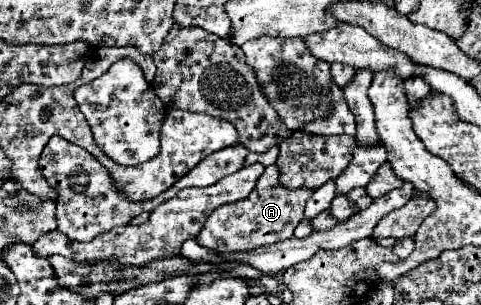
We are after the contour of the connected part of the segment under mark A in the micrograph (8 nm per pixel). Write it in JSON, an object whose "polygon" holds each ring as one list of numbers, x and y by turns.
{"polygon":[[270,165,266,167,264,175,258,179,256,189,246,199,240,199,230,205,222,205,206,219,206,225,198,233,196,241,206,249,230,253,230,251,252,251,268,243,290,239,296,225,304,219,304,205,312,193,314,193,312,189,304,189,304,187,302,189,280,187,278,167]]}

